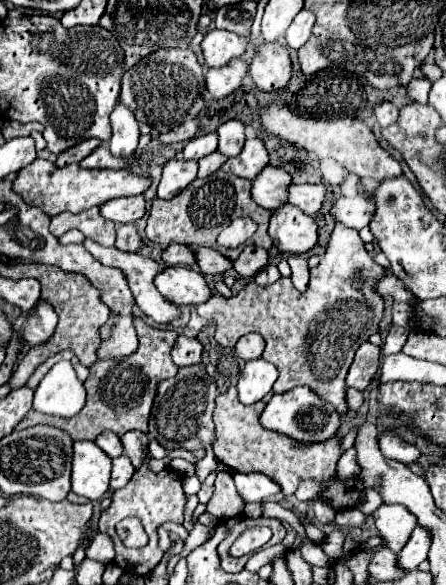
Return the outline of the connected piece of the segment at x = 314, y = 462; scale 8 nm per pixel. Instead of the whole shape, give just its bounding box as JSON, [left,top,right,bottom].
[214,387,362,507]

